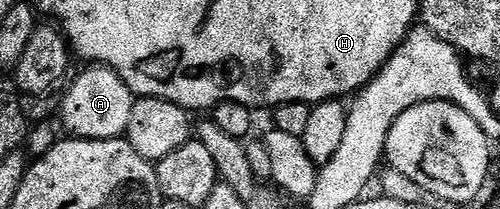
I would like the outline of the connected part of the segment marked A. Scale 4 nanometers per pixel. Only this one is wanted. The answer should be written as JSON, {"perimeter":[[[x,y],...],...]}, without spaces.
{"perimeter":[[[85,67],[85,70],[72,78],[73,86],[65,93],[65,102],[61,105],[59,116],[64,125],[64,132],[70,138],[83,139],[111,139],[124,138],[129,131],[131,123],[131,107],[135,95],[119,79],[113,69],[104,67]]]}

